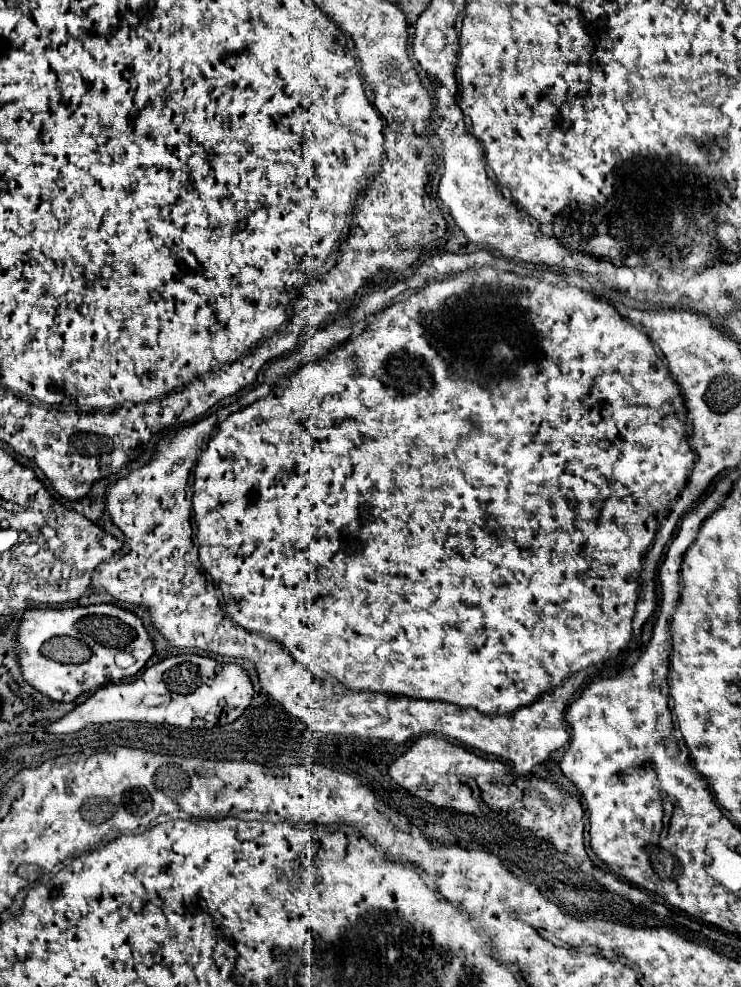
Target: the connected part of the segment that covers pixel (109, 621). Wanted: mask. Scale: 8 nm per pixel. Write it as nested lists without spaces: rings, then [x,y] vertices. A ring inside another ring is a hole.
[[[89,605],[89,607],[69,607],[69,609],[33,609],[27,611],[19,635],[17,635],[17,657],[23,667],[23,677],[43,695],[55,699],[55,701],[75,701],[83,693],[95,693],[97,689],[119,683],[123,677],[133,677],[155,653],[155,645],[147,629],[143,627],[141,619],[131,615],[125,615],[131,611],[123,611],[119,605]],[[55,635],[73,635],[77,639],[83,639],[93,655],[87,663],[81,665],[63,665],[51,659],[43,659],[41,645],[49,641]],[[127,651],[135,657],[135,663],[127,669],[117,667],[115,655]]]

